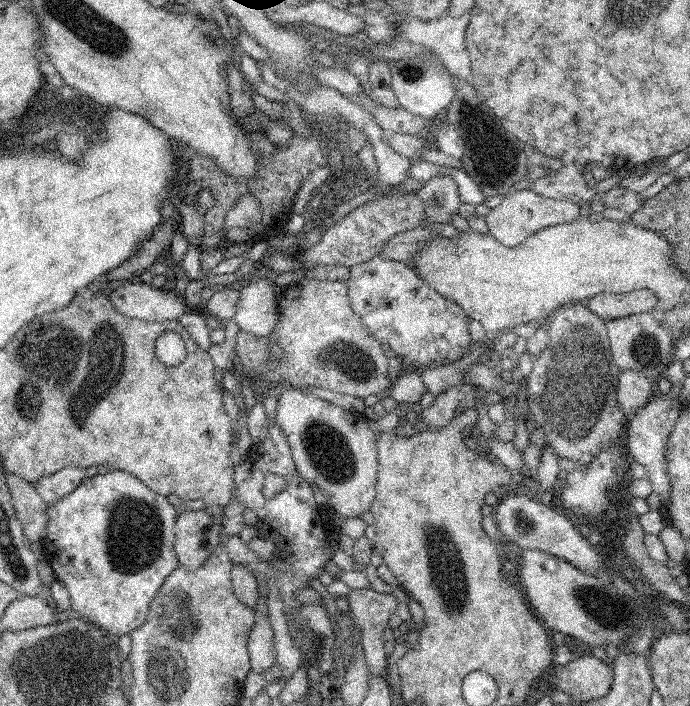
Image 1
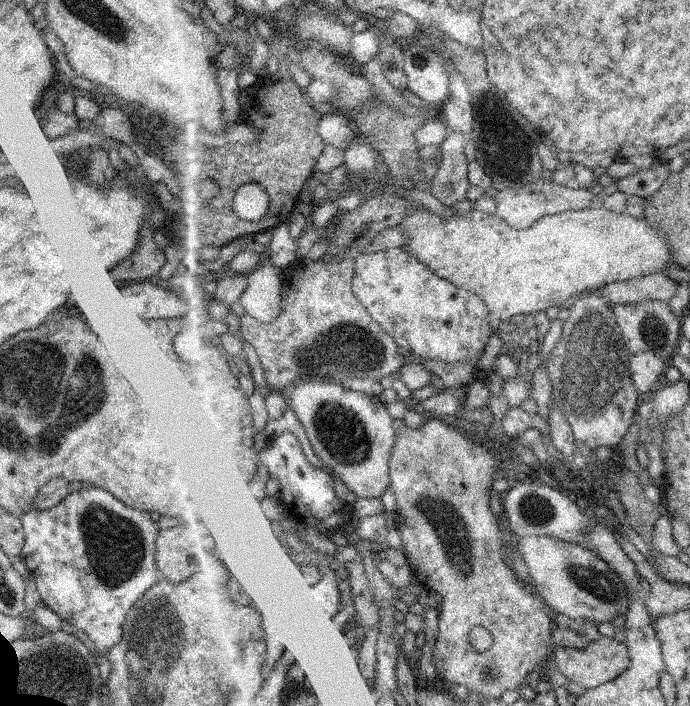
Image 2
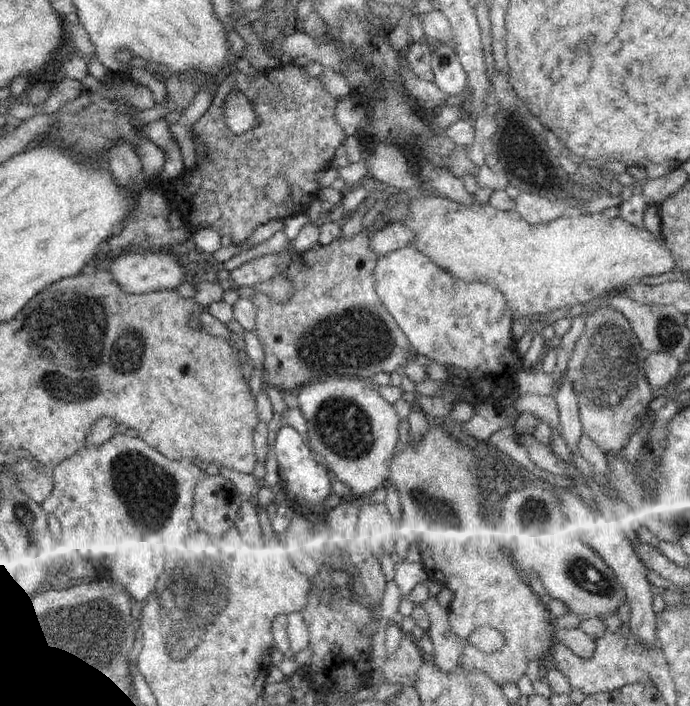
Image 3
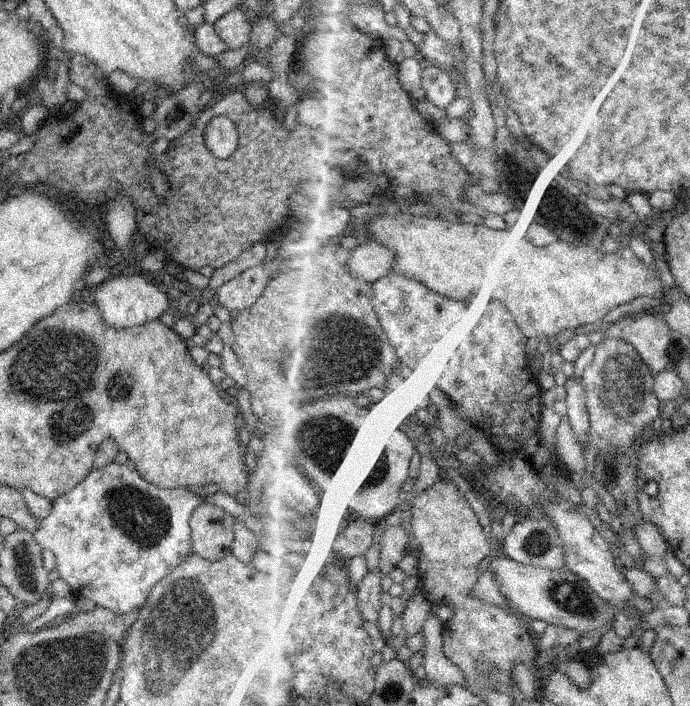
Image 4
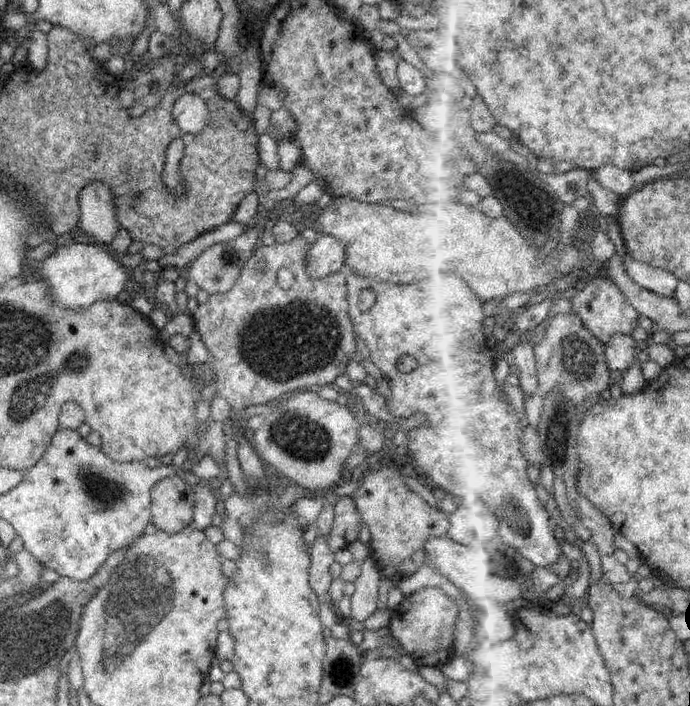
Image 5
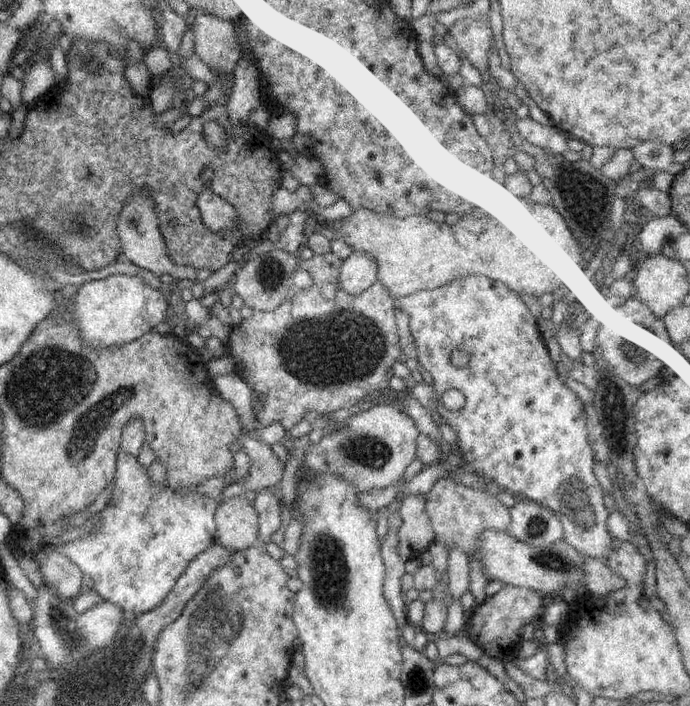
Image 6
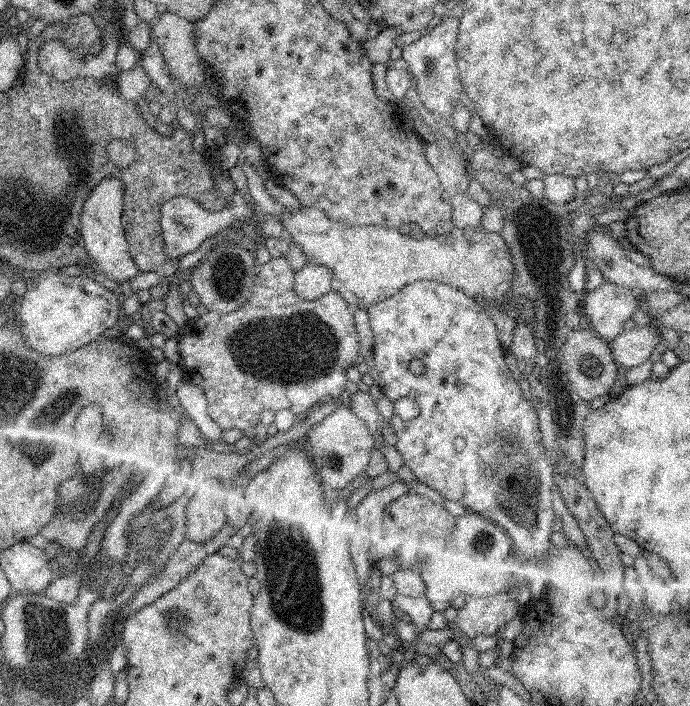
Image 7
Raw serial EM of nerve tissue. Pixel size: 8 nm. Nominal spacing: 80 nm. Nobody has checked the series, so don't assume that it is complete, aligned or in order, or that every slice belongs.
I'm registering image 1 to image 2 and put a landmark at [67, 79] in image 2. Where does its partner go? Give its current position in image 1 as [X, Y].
[47, 82]

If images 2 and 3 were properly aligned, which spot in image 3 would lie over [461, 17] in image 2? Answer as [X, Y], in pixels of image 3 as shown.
[485, 16]

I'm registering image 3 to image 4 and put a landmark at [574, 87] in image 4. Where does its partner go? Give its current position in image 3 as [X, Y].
[575, 65]

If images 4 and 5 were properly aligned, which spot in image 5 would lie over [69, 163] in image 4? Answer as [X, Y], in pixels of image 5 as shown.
[37, 135]

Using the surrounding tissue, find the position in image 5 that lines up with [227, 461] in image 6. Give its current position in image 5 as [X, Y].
[168, 438]

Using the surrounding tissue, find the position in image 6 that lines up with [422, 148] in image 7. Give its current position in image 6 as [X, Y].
[470, 123]

